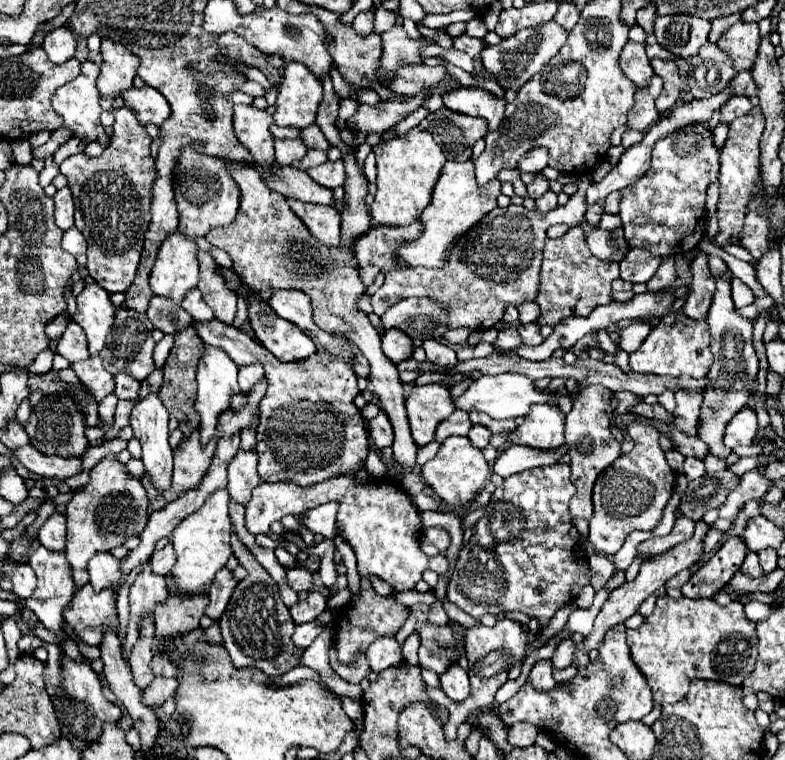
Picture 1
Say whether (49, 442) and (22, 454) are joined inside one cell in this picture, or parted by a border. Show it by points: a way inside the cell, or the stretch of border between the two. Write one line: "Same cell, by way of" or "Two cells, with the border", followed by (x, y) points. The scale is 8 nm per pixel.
Two cells, with the border (30, 444), (32, 444), (38, 451), (40, 451), (40, 453), (44, 453), (44, 455), (57, 455), (61, 458), (81, 458)

